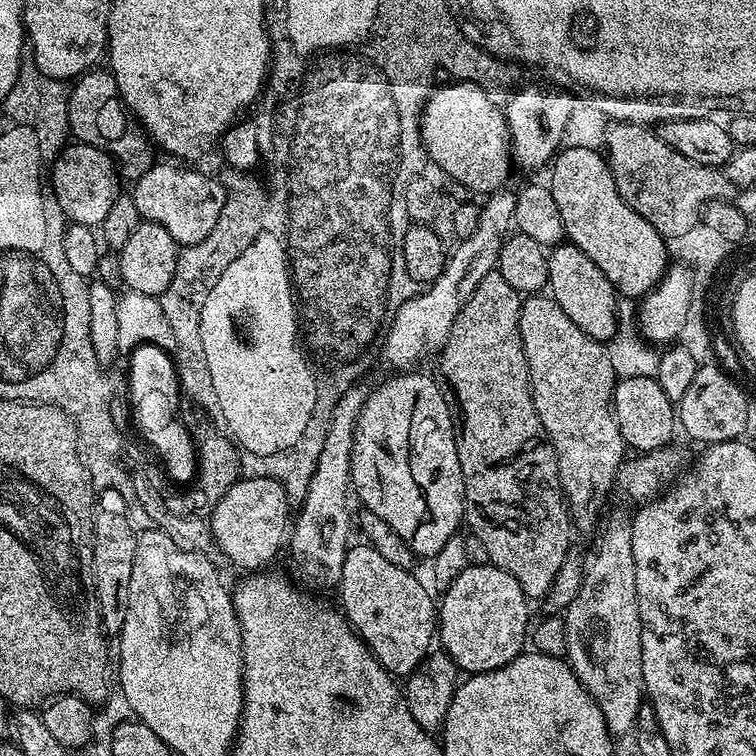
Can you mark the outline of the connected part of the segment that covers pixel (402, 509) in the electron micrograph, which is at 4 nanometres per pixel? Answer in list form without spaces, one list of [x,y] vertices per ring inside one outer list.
[[[409,370],[399,374],[392,374],[385,384],[377,386],[373,392],[367,393],[364,408],[360,411],[360,417],[356,423],[354,430],[354,450],[352,451],[352,486],[354,496],[364,503],[363,507],[369,512],[378,514],[378,518],[382,518],[382,522],[390,522],[390,526],[398,533],[406,542],[406,546],[410,546],[410,550],[417,557],[425,556],[431,558],[438,554],[438,550],[442,550],[442,546],[446,546],[446,542],[450,542],[450,538],[457,535],[459,524],[464,520],[464,479],[462,478],[462,466],[458,462],[458,432],[454,427],[452,429],[452,412],[448,409],[448,404],[444,401],[444,396],[440,393],[440,388],[428,376],[423,376],[420,370]]]

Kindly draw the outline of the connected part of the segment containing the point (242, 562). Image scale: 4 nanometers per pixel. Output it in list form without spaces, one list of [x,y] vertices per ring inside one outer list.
[[[241,478],[236,481],[226,494],[222,494],[220,500],[211,505],[212,516],[210,523],[212,526],[212,537],[216,543],[219,555],[224,555],[226,559],[237,564],[240,568],[246,568],[245,571],[264,570],[269,567],[268,564],[280,552],[280,547],[285,547],[286,537],[290,532],[290,509],[289,494],[287,490],[276,480],[270,478]]]

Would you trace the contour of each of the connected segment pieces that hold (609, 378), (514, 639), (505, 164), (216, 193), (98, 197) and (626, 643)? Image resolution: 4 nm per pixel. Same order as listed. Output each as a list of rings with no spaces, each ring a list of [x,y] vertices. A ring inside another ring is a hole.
[[[532,294],[521,303],[520,306],[520,337],[522,338],[522,346],[526,354],[526,362],[528,363],[528,381],[532,384],[532,401],[536,407],[538,418],[544,427],[544,436],[549,440],[551,451],[556,453],[556,461],[558,462],[558,474],[560,475],[560,488],[564,491],[564,495],[568,501],[568,515],[571,516],[573,525],[577,529],[580,528],[584,532],[588,532],[596,524],[596,519],[600,516],[600,511],[604,508],[604,495],[608,491],[613,490],[617,483],[620,465],[626,459],[626,445],[622,434],[618,430],[618,422],[616,415],[612,409],[612,395],[616,389],[616,381],[618,377],[615,374],[614,367],[611,366],[608,357],[607,347],[601,341],[590,338],[590,334],[582,334],[582,330],[578,330],[578,326],[574,326],[574,322],[570,322],[570,318],[566,318],[566,313],[562,311],[562,306],[558,306],[558,302],[552,299],[548,294]]]
[[[491,562],[472,564],[443,592],[444,597],[438,600],[438,644],[461,673],[498,670],[525,651],[530,636],[530,600],[506,570]]]
[[[459,79],[449,83],[441,88],[433,87],[423,101],[424,113],[418,116],[418,127],[424,151],[427,152],[429,161],[433,165],[436,163],[445,172],[448,180],[462,182],[462,186],[466,186],[474,194],[497,192],[509,183],[508,175],[511,174],[512,168],[514,169],[512,139],[504,117],[504,109],[499,103],[496,105],[491,100],[492,96],[487,88]]]
[[[153,163],[144,177],[135,181],[133,188],[136,189],[131,189],[130,195],[134,206],[138,206],[141,221],[149,220],[166,226],[170,238],[174,238],[177,245],[187,246],[202,242],[215,233],[212,231],[215,230],[220,215],[226,212],[226,188],[204,172],[194,172],[190,166],[180,167],[184,168]]]
[[[79,142],[61,147],[50,169],[50,183],[52,192],[58,198],[58,206],[64,211],[65,217],[73,224],[93,229],[103,222],[106,214],[110,214],[110,206],[114,206],[116,197],[122,192],[121,177],[107,151]]]
[[[616,512],[608,520],[608,525],[604,528],[604,534],[600,538],[600,545],[596,548],[596,553],[587,561],[584,568],[584,581],[581,589],[578,590],[577,597],[574,598],[570,606],[562,613],[562,619],[566,626],[566,642],[568,643],[567,663],[571,664],[573,674],[580,679],[582,686],[598,702],[598,710],[602,710],[602,718],[606,722],[608,731],[613,737],[628,736],[636,726],[636,715],[639,712],[640,705],[645,703],[644,683],[642,682],[642,626],[640,625],[640,615],[638,614],[638,590],[634,586],[634,546],[632,545],[632,516],[629,513]]]

